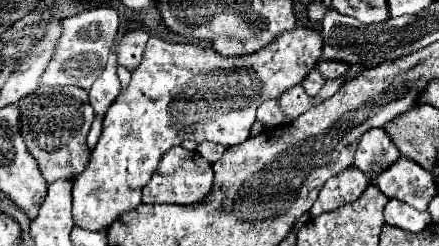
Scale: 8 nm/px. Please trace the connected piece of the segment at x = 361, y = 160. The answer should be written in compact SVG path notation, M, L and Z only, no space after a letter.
M370 128L360 138L360 144L356 148L354 166L364 172L364 176L374 184L372 180L384 172L390 164L394 164L400 156L400 150L392 144L390 136L382 128Z

